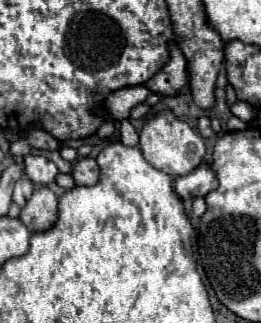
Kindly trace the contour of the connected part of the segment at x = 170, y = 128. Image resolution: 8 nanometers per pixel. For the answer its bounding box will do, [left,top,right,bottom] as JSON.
[140,111,206,175]

